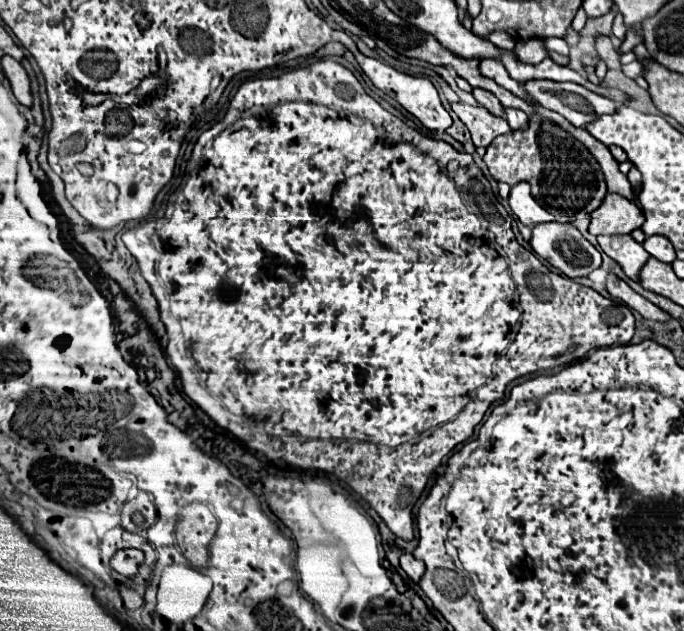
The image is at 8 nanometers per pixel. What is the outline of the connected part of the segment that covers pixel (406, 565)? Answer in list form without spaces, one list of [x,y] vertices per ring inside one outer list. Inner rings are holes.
[[[403,554],[401,556],[401,568],[407,572],[407,576],[413,580],[413,582],[419,582],[421,576],[425,574],[425,564],[421,560],[415,560],[413,554]]]

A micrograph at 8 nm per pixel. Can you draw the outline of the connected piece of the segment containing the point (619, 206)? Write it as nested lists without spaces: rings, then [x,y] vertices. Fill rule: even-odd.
[[[605,194],[601,206],[591,214],[589,232],[599,234],[631,234],[635,228],[643,224],[643,212],[633,202],[625,200],[623,196]]]

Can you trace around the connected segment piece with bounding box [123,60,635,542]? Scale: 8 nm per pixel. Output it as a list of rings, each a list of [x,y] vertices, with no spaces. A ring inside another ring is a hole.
[[[317,60],[311,66],[288,70],[283,76],[245,82],[233,96],[225,118],[199,136],[186,172],[173,216],[161,228],[155,228],[155,232],[149,234],[147,226],[143,226],[143,232],[133,228],[123,234],[125,246],[137,258],[139,270],[159,302],[161,320],[168,336],[165,354],[171,367],[179,372],[185,394],[221,428],[235,434],[246,448],[265,455],[269,461],[285,460],[303,470],[321,470],[349,484],[401,540],[409,542],[415,538],[413,506],[429,478],[457,444],[471,438],[493,400],[503,398],[509,382],[537,370],[551,370],[559,364],[559,358],[575,360],[595,348],[627,344],[635,334],[635,318],[625,304],[617,304],[593,288],[553,272],[515,240],[511,214],[507,214],[507,208],[491,190],[489,180],[477,168],[471,154],[457,152],[451,144],[422,135],[403,124],[363,90],[351,70],[333,60]],[[451,160],[459,162],[459,170],[449,172],[447,164]],[[281,436],[295,436],[299,440],[281,440]]]

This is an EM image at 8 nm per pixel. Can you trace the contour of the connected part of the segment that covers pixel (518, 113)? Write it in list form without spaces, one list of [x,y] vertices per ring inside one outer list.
[[[509,108],[503,118],[509,120],[509,126],[511,126],[513,130],[525,130],[525,128],[529,128],[529,116],[527,116],[523,110]]]

